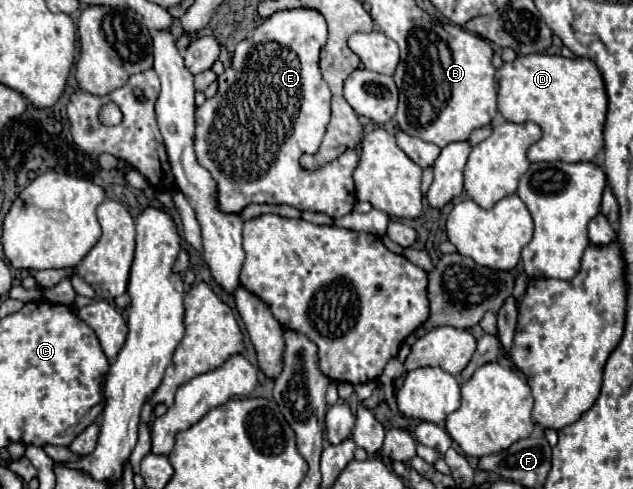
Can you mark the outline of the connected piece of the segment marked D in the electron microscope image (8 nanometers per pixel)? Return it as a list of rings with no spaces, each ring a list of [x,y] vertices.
[[[528,54],[504,64],[496,78],[500,82],[498,112],[510,122],[536,122],[544,132],[528,150],[530,162],[592,162],[602,150],[608,96],[594,60]]]

